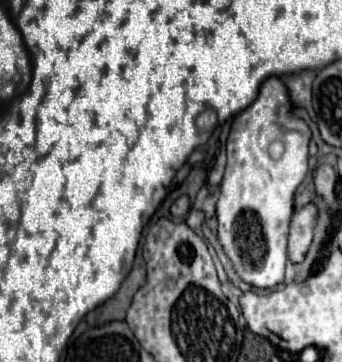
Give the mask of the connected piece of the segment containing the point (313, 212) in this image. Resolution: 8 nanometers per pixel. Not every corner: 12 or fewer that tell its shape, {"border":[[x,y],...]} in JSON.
{"border":[[315,203],[291,217],[287,257],[301,263],[313,243]]}

